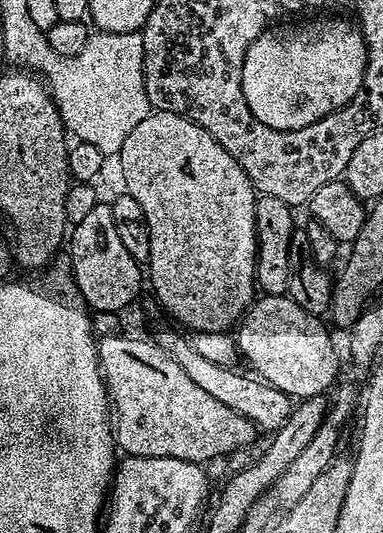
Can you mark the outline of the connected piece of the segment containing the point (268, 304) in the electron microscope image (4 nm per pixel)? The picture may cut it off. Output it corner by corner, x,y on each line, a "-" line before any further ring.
262,295
251,304
236,326
236,348
241,360
247,361
253,372
262,381
273,388
278,388
291,399
303,399
325,394
334,384
334,375
338,371
338,353
334,350
334,341
326,334
315,314
304,311
289,295
271,297

